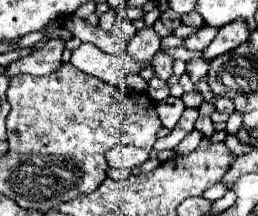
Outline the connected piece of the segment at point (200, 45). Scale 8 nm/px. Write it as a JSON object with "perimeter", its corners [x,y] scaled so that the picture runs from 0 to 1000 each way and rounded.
{"perimeter":[[[791,120],[791,130],[775,130],[767,148],[752,148],[752,157],[736,157],[721,185],[713,185],[713,222],[729,222],[729,231],[791,231],[814,194],[822,194],[822,176],[837,167],[837,130],[822,130],[822,120]]]}

